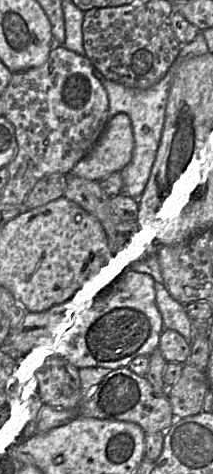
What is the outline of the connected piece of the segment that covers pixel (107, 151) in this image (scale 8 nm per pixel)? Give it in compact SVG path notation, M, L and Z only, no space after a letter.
M118 113L109 119L97 143L69 175L99 182L113 172L120 172L131 161L133 149L130 117Z

